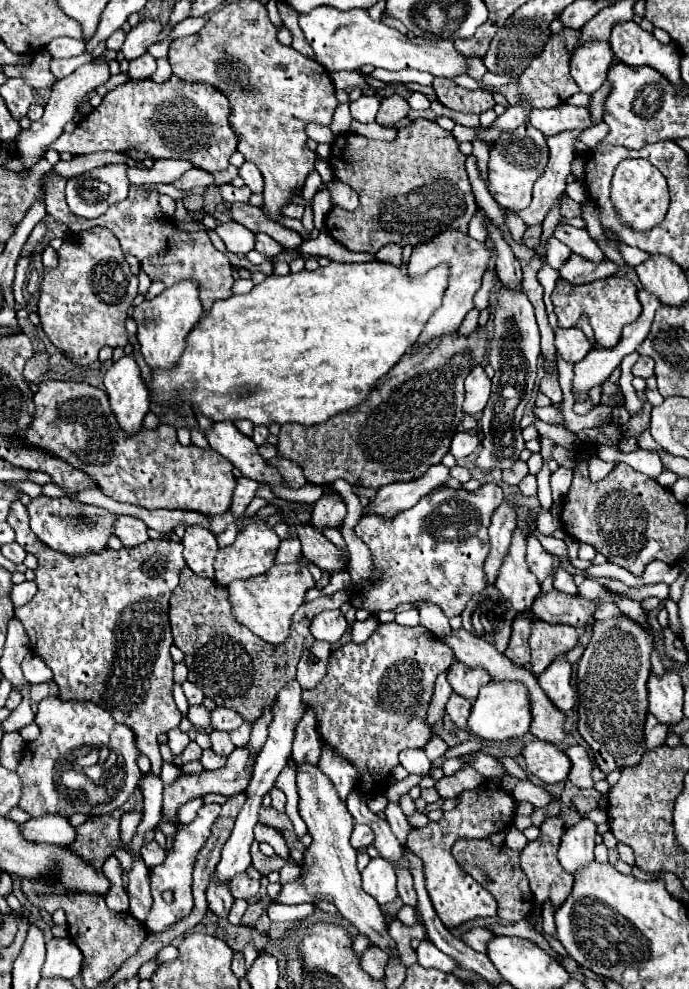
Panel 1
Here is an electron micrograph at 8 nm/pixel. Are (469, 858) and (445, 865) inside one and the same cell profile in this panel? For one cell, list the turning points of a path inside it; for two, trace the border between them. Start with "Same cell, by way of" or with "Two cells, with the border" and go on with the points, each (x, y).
Two cells, with the border (453, 855), (459, 866), (467, 874), (473, 876), (485, 890), (488, 890), (495, 897), (498, 906), (497, 916)

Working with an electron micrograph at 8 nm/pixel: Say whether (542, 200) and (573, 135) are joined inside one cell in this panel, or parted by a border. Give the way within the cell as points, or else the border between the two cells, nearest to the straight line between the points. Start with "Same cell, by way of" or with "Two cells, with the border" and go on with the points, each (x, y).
Same cell, by way of (554, 190)

